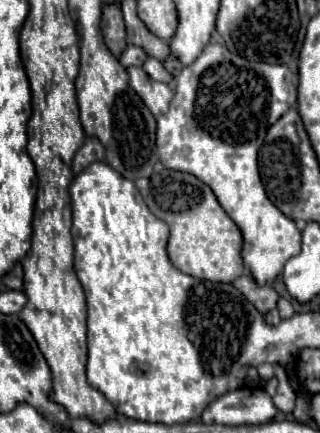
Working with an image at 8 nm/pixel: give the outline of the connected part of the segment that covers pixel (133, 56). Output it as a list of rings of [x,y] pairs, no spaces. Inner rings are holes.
[[[128,45],[126,51],[124,51],[122,57],[120,57],[120,63],[122,63],[124,67],[132,67],[132,65],[140,67],[146,59],[148,59],[148,55],[146,55],[144,49],[140,49],[140,47],[136,47],[136,45]]]

